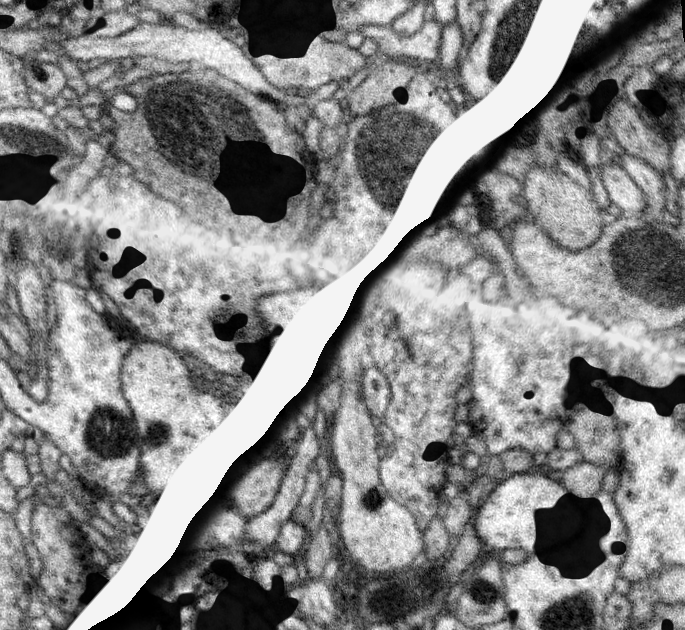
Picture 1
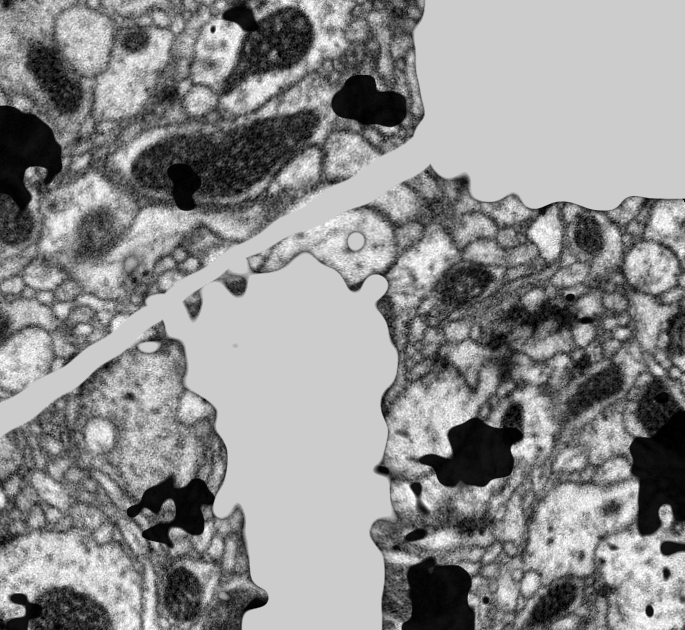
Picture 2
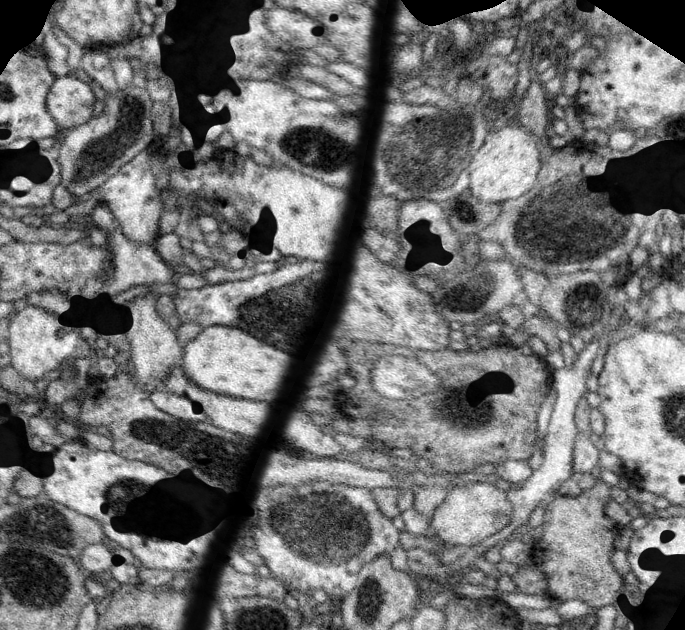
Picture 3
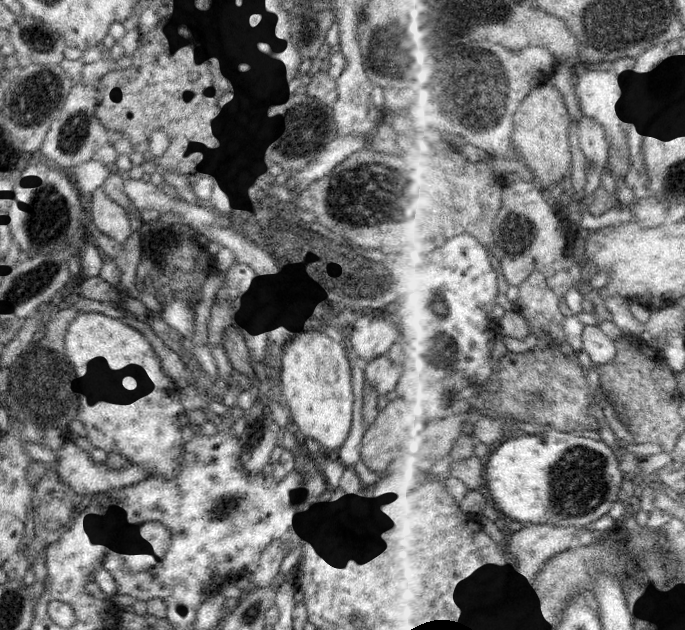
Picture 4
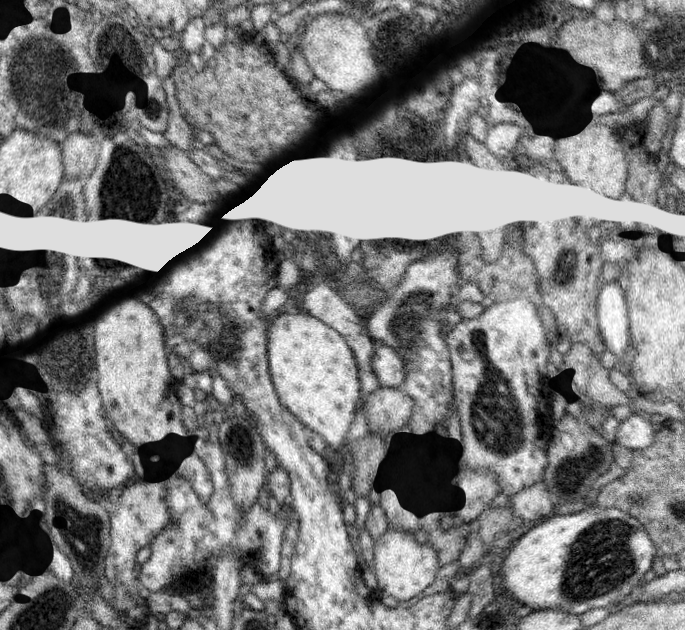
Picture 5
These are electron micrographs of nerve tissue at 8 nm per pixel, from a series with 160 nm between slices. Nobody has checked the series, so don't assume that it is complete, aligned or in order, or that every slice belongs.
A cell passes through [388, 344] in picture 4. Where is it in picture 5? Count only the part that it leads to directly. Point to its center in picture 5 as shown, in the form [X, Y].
[388, 366]

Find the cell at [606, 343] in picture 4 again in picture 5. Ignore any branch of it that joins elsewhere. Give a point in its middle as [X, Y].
[635, 434]

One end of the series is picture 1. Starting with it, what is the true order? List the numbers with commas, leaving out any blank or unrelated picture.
1, 3, 2, 5, 4

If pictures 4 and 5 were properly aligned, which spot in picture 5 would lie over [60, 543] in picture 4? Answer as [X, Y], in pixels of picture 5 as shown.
[103, 524]

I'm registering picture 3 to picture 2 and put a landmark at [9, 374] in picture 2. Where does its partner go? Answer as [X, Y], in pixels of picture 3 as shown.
[510, 517]

